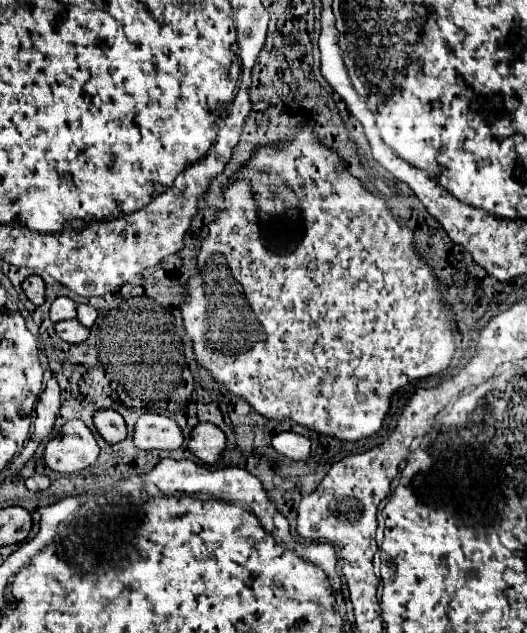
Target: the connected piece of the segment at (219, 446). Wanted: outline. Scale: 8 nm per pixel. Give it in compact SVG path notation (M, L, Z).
M199 423L189 439L189 451L207 465L213 465L223 455L225 447L227 447L225 433L211 423Z

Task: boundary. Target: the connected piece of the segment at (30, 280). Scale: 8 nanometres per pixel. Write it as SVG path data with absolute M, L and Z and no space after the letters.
M31 275L23 281L23 291L27 295L27 299L33 303L33 305L43 305L45 301L45 283L39 275Z

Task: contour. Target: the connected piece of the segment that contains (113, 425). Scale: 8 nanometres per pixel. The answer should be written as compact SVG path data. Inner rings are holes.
M99 411L99 415L95 415L95 425L99 435L107 441L107 443L121 443L127 437L127 425L123 421L123 417L115 411Z

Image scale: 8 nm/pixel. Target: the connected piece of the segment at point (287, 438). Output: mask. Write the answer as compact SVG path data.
M293 431L287 433L279 433L273 437L273 447L275 451L279 451L281 455L295 459L295 461L307 461L311 455L311 443L307 437L297 435Z

